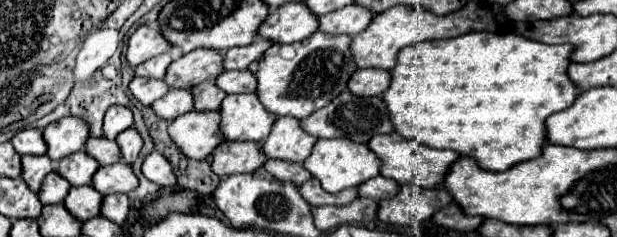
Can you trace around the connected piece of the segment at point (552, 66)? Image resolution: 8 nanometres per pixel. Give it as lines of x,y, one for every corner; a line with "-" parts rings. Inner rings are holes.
472,31
452,39
424,41
404,47
392,69
392,83
382,99
388,105
394,131
432,149
452,149
472,155
484,169
504,171
516,163
542,155
546,143
546,117
562,111
578,97
576,83
568,77
572,45
546,45
516,33

